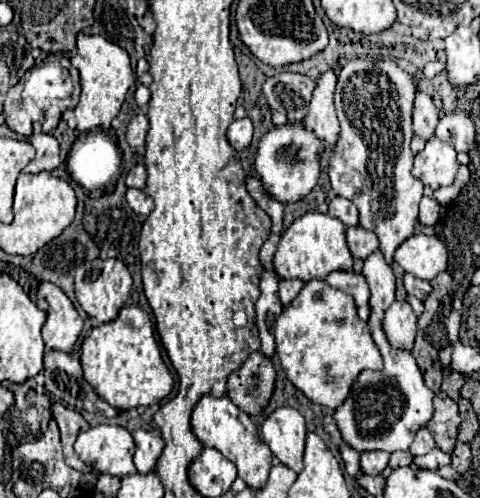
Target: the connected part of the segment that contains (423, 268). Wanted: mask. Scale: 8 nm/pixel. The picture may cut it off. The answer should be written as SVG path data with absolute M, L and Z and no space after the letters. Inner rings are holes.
M421 233L409 237L395 251L395 261L405 269L405 273L423 281L431 281L437 273L445 271L447 259L449 255L443 241Z

